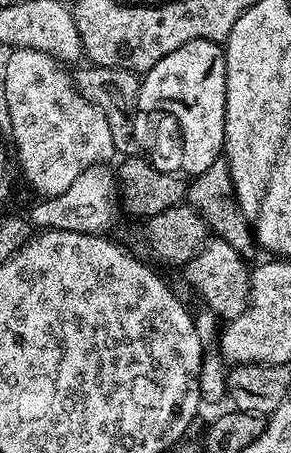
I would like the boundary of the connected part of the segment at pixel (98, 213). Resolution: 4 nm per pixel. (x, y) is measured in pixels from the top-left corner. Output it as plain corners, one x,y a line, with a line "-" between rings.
94,167
88,169
63,195
38,200
38,205
30,213
27,220
30,226
38,230
62,229
63,231
79,231
80,233
104,234
105,229
113,225
113,220
119,214
119,181
112,172
109,173
105,167

